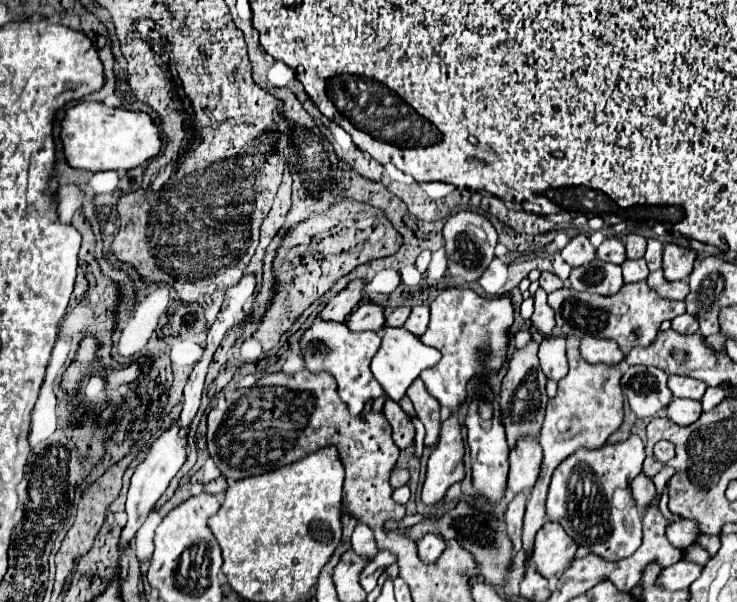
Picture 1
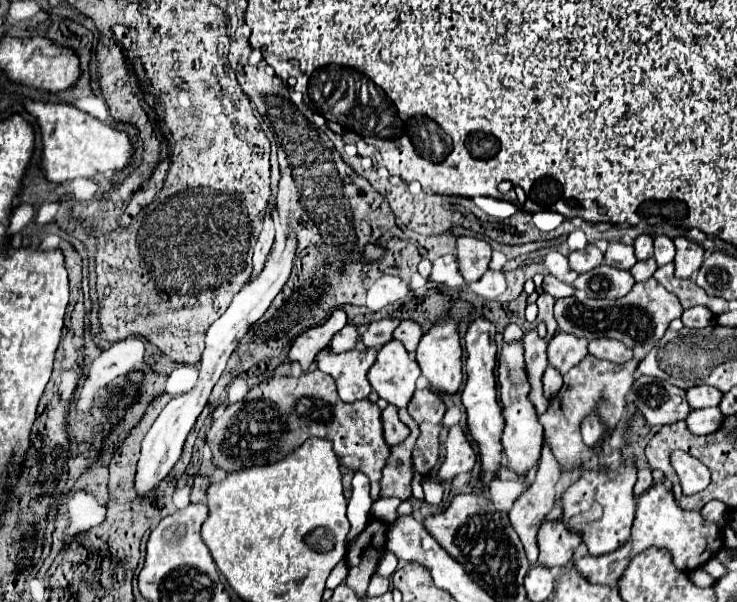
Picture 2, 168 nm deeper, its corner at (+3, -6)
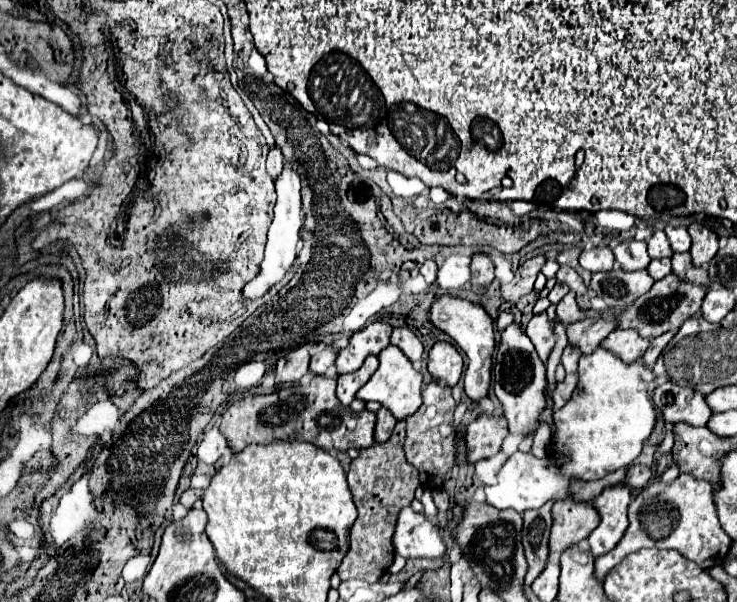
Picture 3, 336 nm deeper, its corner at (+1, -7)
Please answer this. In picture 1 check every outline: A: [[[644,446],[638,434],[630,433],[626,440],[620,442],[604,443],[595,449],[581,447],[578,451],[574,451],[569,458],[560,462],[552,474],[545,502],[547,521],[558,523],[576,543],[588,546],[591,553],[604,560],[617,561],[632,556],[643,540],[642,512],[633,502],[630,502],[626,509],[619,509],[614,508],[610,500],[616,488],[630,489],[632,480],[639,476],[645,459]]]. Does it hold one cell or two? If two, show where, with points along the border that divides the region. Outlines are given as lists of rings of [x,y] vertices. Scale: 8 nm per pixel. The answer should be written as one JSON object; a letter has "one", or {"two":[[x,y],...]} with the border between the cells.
{"A":"one"}

